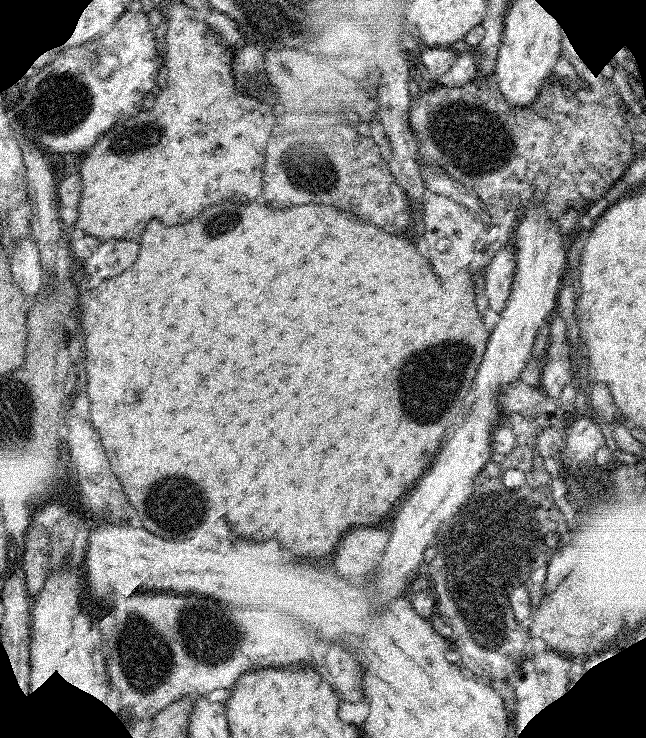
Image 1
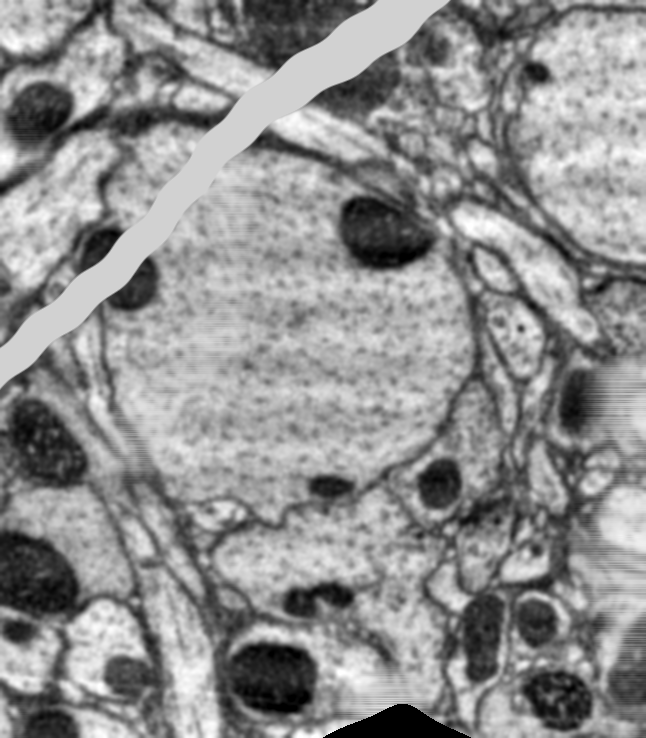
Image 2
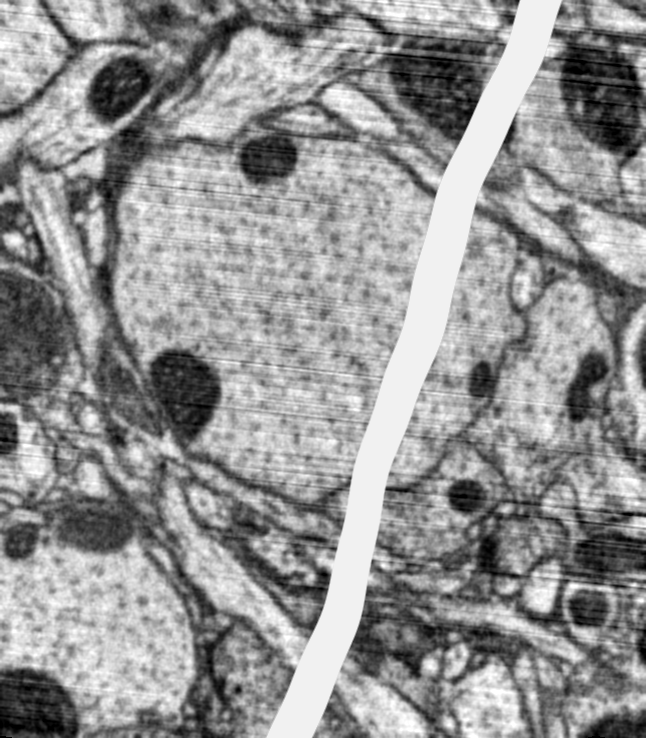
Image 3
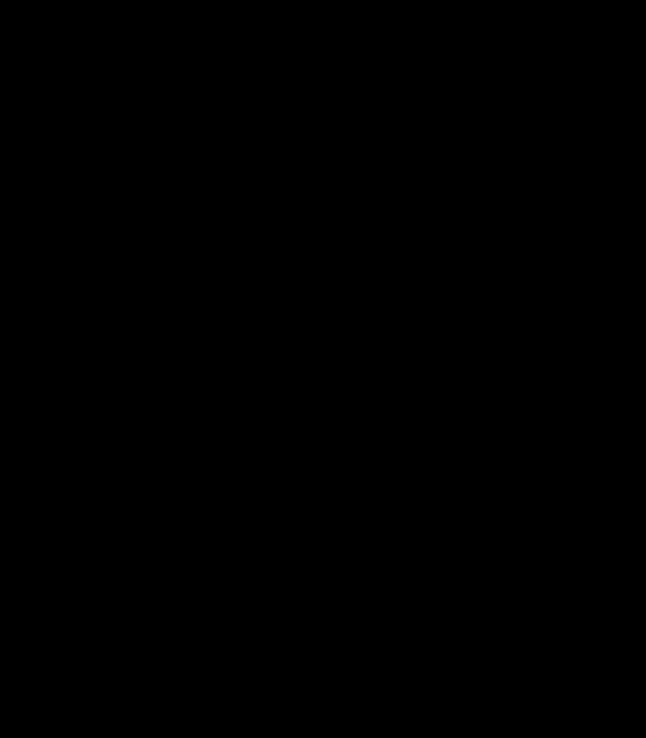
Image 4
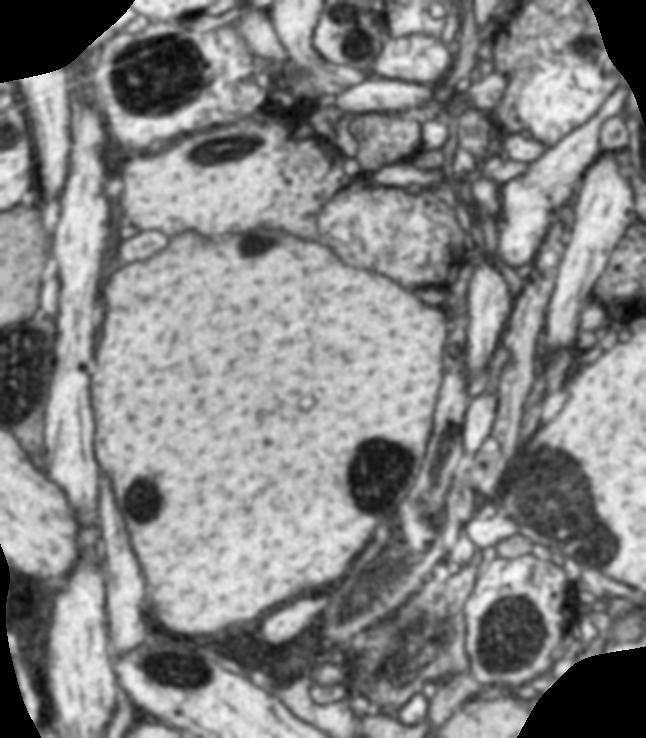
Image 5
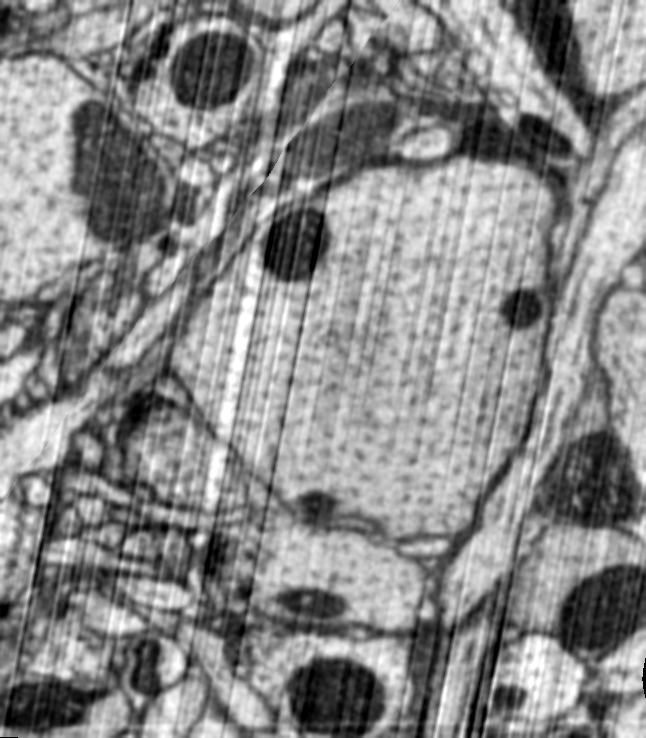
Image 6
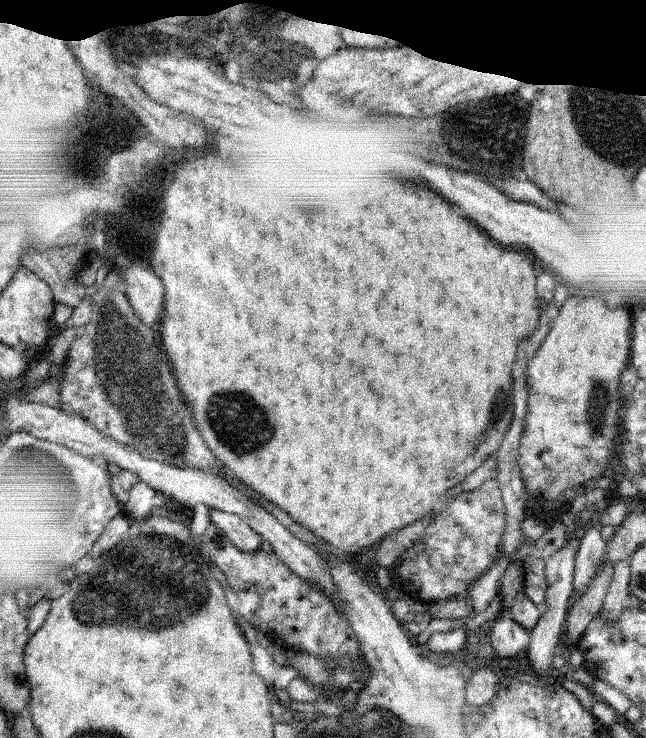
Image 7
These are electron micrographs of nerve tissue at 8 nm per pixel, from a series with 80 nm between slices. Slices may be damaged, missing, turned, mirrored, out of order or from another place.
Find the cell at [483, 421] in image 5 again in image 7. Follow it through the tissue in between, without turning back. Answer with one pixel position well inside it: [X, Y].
[239, 531]

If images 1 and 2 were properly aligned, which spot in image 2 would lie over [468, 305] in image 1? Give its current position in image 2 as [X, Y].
[463, 273]

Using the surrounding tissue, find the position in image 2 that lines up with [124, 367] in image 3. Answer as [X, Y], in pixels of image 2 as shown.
[354, 170]

